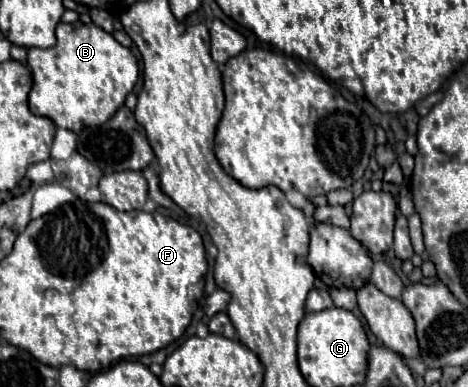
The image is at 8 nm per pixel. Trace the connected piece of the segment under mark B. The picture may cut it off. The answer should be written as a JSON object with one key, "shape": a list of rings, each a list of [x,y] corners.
{"shape":[[[59,23],[57,25],[57,43],[49,49],[29,49],[27,63],[33,71],[33,89],[29,93],[29,109],[35,115],[51,119],[57,127],[69,129],[69,131],[81,131],[85,127],[99,127],[113,115],[113,111],[119,111],[125,105],[125,97],[133,91],[137,79],[139,79],[139,65],[135,55],[115,41],[113,35],[105,33],[97,25],[85,25],[79,23]]]}

